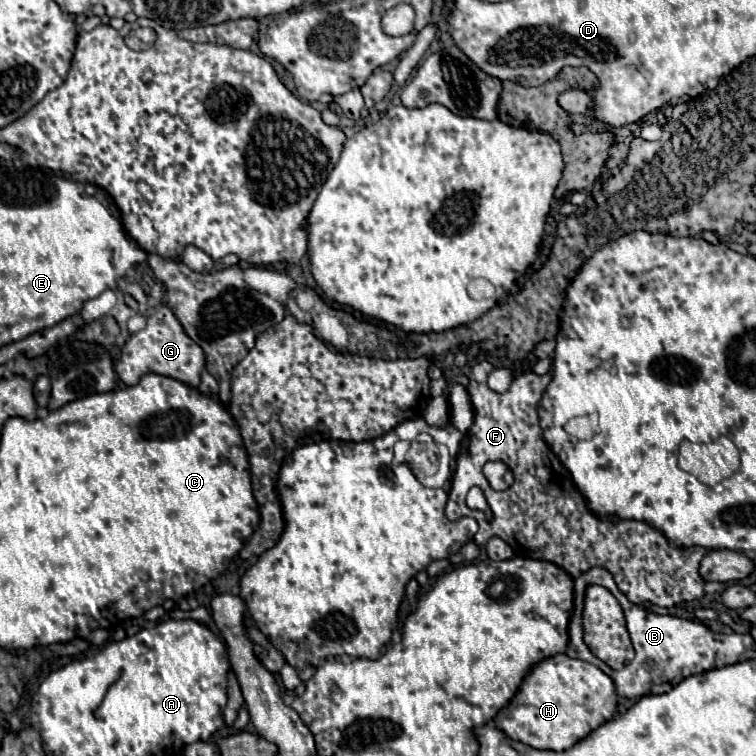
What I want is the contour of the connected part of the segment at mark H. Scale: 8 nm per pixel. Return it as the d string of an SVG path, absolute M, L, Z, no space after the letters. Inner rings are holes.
M555 655L539 661L531 669L509 707L505 707L495 721L499 729L515 741L535 749L565 751L615 715L617 691L613 689L613 679L587 661Z

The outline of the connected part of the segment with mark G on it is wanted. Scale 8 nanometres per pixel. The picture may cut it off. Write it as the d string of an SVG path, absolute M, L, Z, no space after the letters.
M161 303L155 313L147 315L147 327L133 333L129 341L123 345L121 359L117 361L115 371L125 385L135 385L145 373L157 373L157 375L167 375L177 381L183 381L191 387L197 387L203 367L205 367L205 355L201 347L187 337L173 309Z

